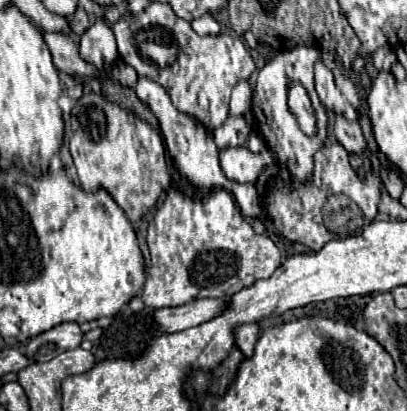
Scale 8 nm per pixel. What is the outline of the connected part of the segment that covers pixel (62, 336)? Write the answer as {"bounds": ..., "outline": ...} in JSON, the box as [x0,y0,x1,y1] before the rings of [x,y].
{"bounds":[26,323,84,363],"outline":[[[60,323],[54,329],[32,337],[26,347],[26,355],[32,361],[44,363],[54,359],[58,353],[80,347],[82,339],[84,339],[84,333],[78,323]]]}

